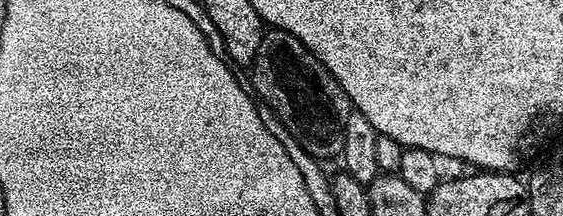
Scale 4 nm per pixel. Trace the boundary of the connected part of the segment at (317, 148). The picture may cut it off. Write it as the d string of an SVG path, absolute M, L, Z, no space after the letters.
M269 29L258 44L250 73L255 97L272 109L286 132L302 144L310 157L325 160L340 154L346 120L354 107L338 80L298 39L285 30Z

